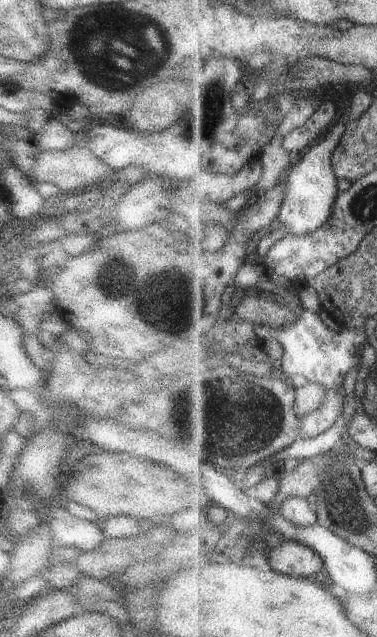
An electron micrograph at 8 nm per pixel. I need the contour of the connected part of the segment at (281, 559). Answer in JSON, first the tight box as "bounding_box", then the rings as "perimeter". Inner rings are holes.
{"bounding_box":[268,540,324,578],"perimeter":[[[282,540],[274,545],[268,550],[268,562],[282,574],[302,578],[316,576],[324,567],[324,559],[315,550],[295,540]]]}

